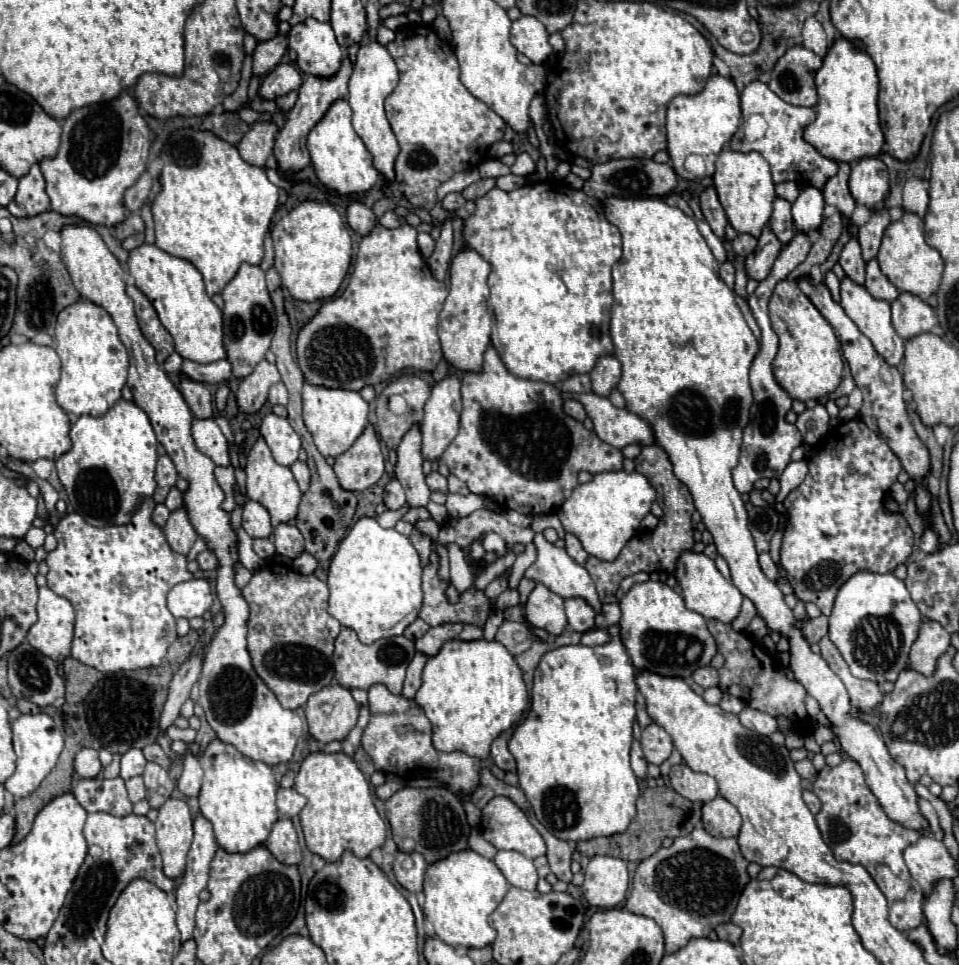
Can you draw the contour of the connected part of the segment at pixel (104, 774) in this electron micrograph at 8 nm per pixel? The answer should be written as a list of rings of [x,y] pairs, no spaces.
[[[114,753],[114,759],[108,767],[102,767],[102,771],[98,773],[98,779],[112,779],[112,777],[118,777],[118,771],[120,771],[120,753]]]

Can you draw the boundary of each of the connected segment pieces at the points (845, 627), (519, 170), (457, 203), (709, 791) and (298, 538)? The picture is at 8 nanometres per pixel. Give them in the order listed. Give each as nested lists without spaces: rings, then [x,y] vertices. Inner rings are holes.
[[[860,571],[856,575],[852,575],[838,589],[836,603],[834,603],[834,609],[830,615],[828,637],[836,645],[836,649],[842,653],[842,657],[848,663],[850,673],[854,677],[868,679],[868,681],[882,685],[884,681],[896,681],[900,671],[908,667],[908,653],[910,653],[912,643],[918,639],[920,625],[922,625],[922,615],[920,615],[918,607],[914,605],[914,601],[910,599],[910,593],[908,593],[904,581],[900,581],[892,573],[878,575],[878,573]]]
[[[520,153],[520,155],[516,157],[516,163],[514,163],[510,169],[512,169],[512,173],[514,173],[514,175],[528,177],[528,175],[532,175],[532,173],[534,173],[536,165],[534,165],[534,161],[532,161],[532,157],[530,157],[528,153]]]
[[[450,193],[450,195],[446,195],[446,197],[442,199],[442,207],[444,207],[446,211],[456,211],[456,209],[460,209],[464,203],[466,203],[466,201],[462,199],[460,193]]]
[[[686,763],[674,765],[670,769],[670,783],[676,793],[680,793],[682,797],[686,797],[690,801],[706,803],[718,795],[716,781],[706,773],[692,771]]]
[[[280,523],[278,527],[274,527],[274,547],[278,555],[296,559],[304,551],[304,537],[294,525]]]

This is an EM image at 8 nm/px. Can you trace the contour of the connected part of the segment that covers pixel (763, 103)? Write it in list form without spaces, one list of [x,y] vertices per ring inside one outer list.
[[[752,81],[744,87],[742,95],[742,123],[734,137],[730,139],[730,149],[740,153],[760,153],[772,171],[774,183],[794,181],[798,187],[814,185],[824,189],[826,181],[838,173],[838,163],[822,157],[812,145],[802,139],[802,131],[808,123],[814,121],[816,113],[810,107],[794,107],[782,101],[776,93],[768,89],[762,81]]]

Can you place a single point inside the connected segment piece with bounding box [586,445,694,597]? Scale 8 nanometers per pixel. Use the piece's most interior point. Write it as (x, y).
(659, 550)

